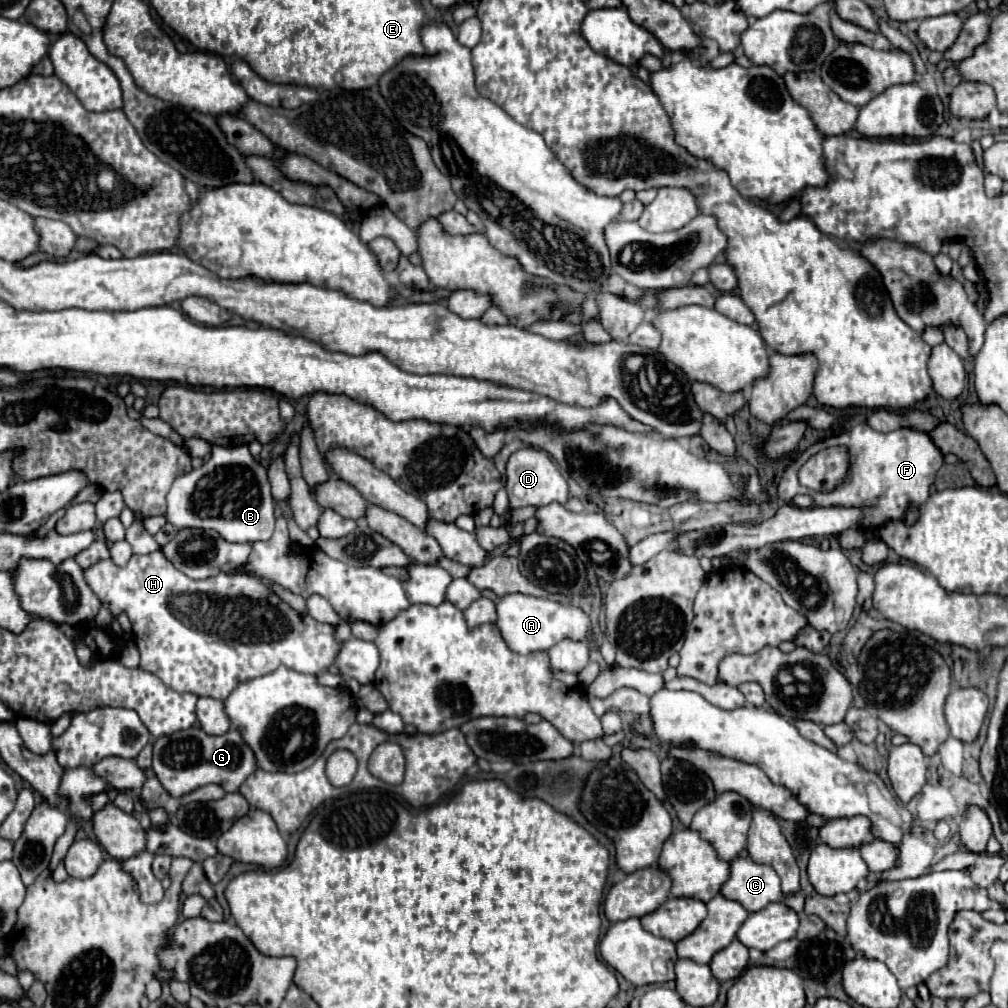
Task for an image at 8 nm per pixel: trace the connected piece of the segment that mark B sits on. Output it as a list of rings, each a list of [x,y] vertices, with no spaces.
[[[214,445],[210,459],[200,469],[184,473],[174,481],[168,493],[166,519],[176,529],[214,529],[226,541],[234,543],[254,543],[270,539],[274,533],[276,517],[266,469],[250,455],[246,445]]]

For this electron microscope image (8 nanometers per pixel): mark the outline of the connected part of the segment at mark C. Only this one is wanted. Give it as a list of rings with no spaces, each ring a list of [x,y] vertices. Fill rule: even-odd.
[[[738,857],[730,863],[730,877],[720,887],[720,895],[730,901],[740,901],[750,913],[782,899],[776,871],[770,865],[752,861],[750,857]]]

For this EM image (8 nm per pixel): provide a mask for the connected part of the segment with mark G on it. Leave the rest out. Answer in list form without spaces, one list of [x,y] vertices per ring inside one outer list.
[[[200,727],[176,731],[172,735],[158,737],[152,747],[152,771],[160,779],[162,787],[172,797],[182,797],[204,785],[220,785],[226,793],[238,791],[242,781],[256,771],[252,749],[244,743],[238,729],[230,729],[224,735],[210,737]]]

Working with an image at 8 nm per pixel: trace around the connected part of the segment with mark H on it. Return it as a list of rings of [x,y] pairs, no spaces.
[[[154,551],[154,553],[148,553],[148,555],[132,555],[132,559],[128,561],[126,567],[116,567],[110,559],[106,561],[98,561],[96,565],[92,565],[90,569],[84,571],[84,577],[88,581],[88,585],[92,587],[92,591],[98,595],[98,599],[102,603],[108,603],[112,613],[118,615],[120,611],[124,611],[132,623],[132,633],[134,633],[134,639],[136,639],[136,645],[138,645],[138,651],[140,651],[140,667],[144,671],[150,671],[154,673],[156,677],[160,677],[168,687],[172,687],[174,691],[180,691],[180,693],[194,693],[198,697],[212,697],[212,699],[226,699],[230,695],[230,691],[240,683],[240,681],[246,681],[246,679],[252,679],[252,677],[258,677],[258,675],[266,675],[274,669],[278,669],[280,665],[286,665],[288,669],[294,669],[298,673],[314,673],[314,675],[320,675],[324,673],[332,663],[334,663],[334,657],[340,649],[340,643],[334,641],[332,633],[334,633],[334,627],[332,625],[324,625],[324,623],[318,623],[314,621],[310,615],[298,615],[290,609],[288,603],[284,603],[276,593],[272,593],[272,589],[268,589],[264,583],[260,583],[258,579],[246,575],[246,573],[220,573],[216,577],[210,577],[210,579],[204,579],[204,581],[194,581],[190,577],[186,577],[184,573],[180,573],[170,561],[166,561],[166,557],[162,555],[162,551]]]

